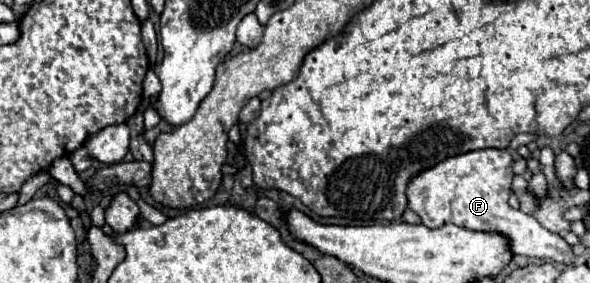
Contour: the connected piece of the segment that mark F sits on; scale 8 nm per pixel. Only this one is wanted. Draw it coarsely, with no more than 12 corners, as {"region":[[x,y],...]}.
{"region":[[507,149],[443,159],[407,183],[429,229],[499,233],[511,253],[571,263],[561,235],[509,207]]}

